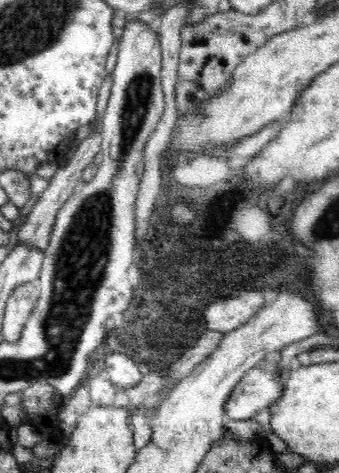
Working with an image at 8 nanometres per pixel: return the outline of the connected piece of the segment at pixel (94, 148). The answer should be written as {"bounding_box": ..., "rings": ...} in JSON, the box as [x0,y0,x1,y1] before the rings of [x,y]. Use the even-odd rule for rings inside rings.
{"bounding_box":[17,127,101,251],"rings":[[[100,127],[97,131],[90,131],[91,136],[87,139],[82,140],[78,146],[78,150],[74,152],[74,155],[67,160],[67,164],[63,167],[58,168],[49,181],[49,185],[45,191],[43,191],[36,201],[28,208],[27,219],[24,220],[23,225],[19,230],[17,244],[28,245],[28,247],[38,247],[42,251],[46,250],[49,245],[49,238],[55,223],[55,218],[60,207],[72,196],[81,185],[82,185],[82,172],[86,166],[93,162],[95,157],[100,155],[101,151],[101,137]]]}

